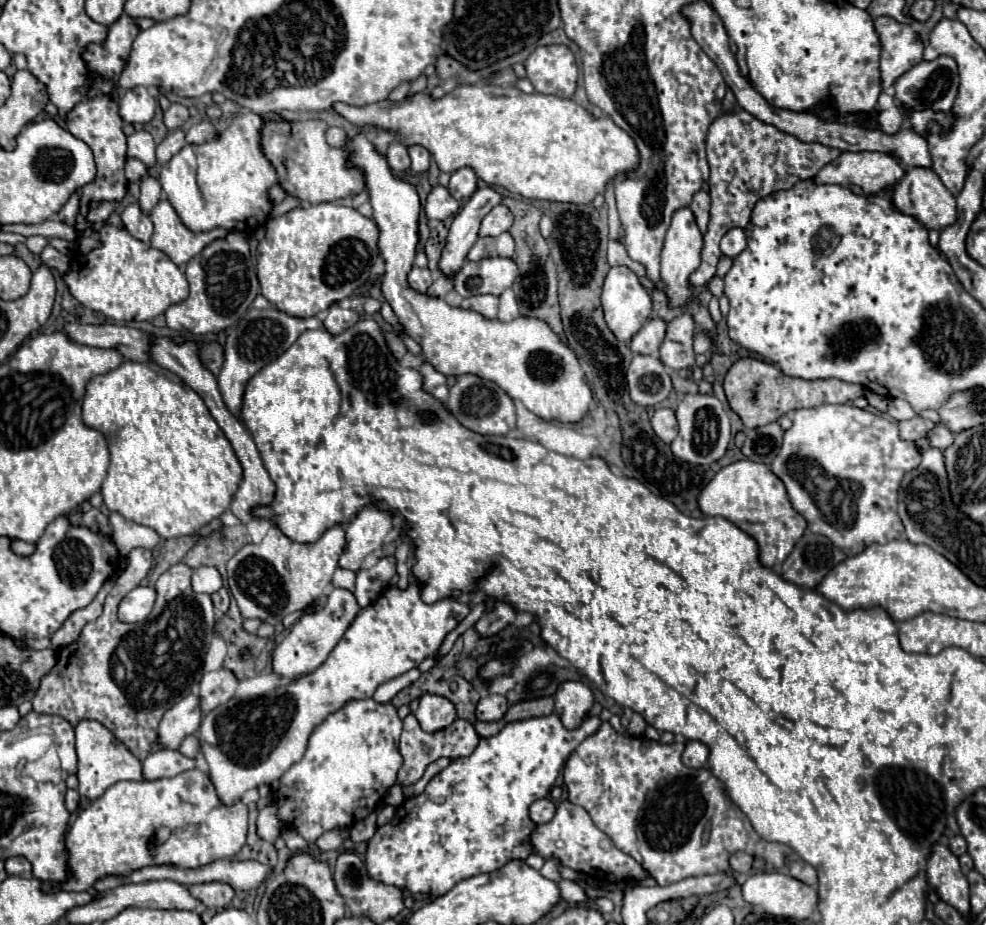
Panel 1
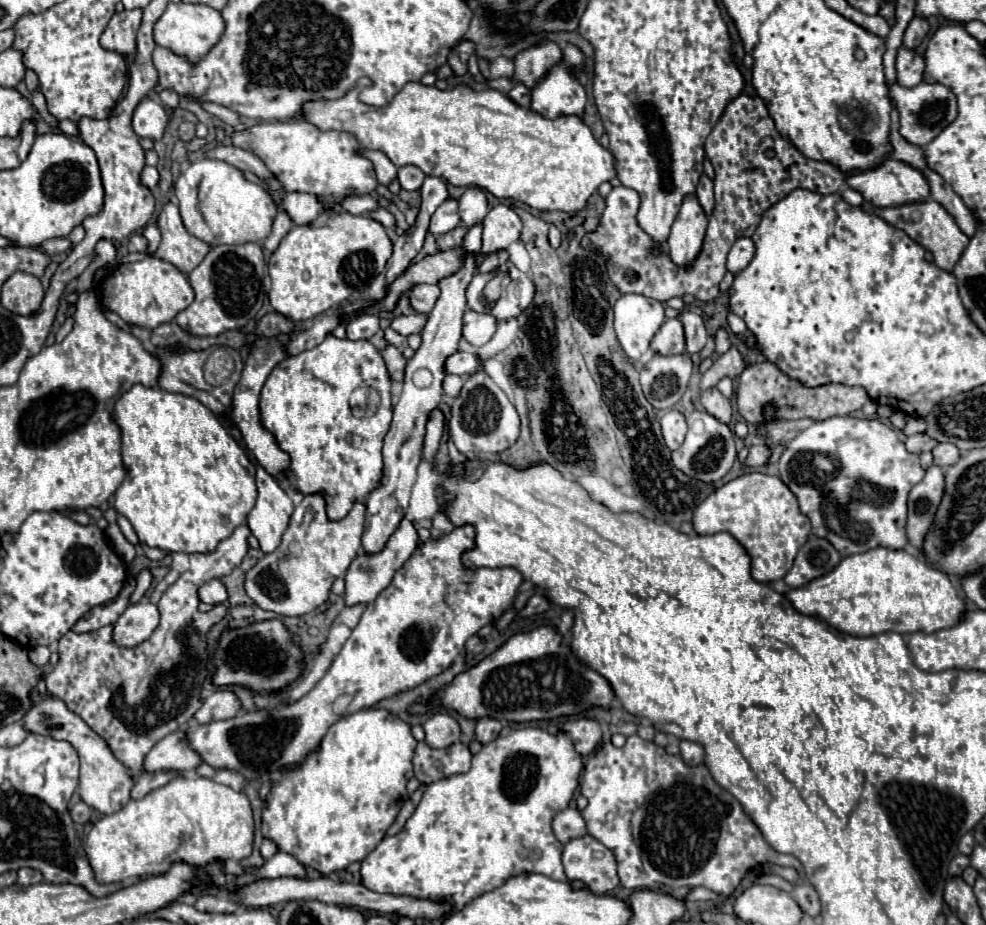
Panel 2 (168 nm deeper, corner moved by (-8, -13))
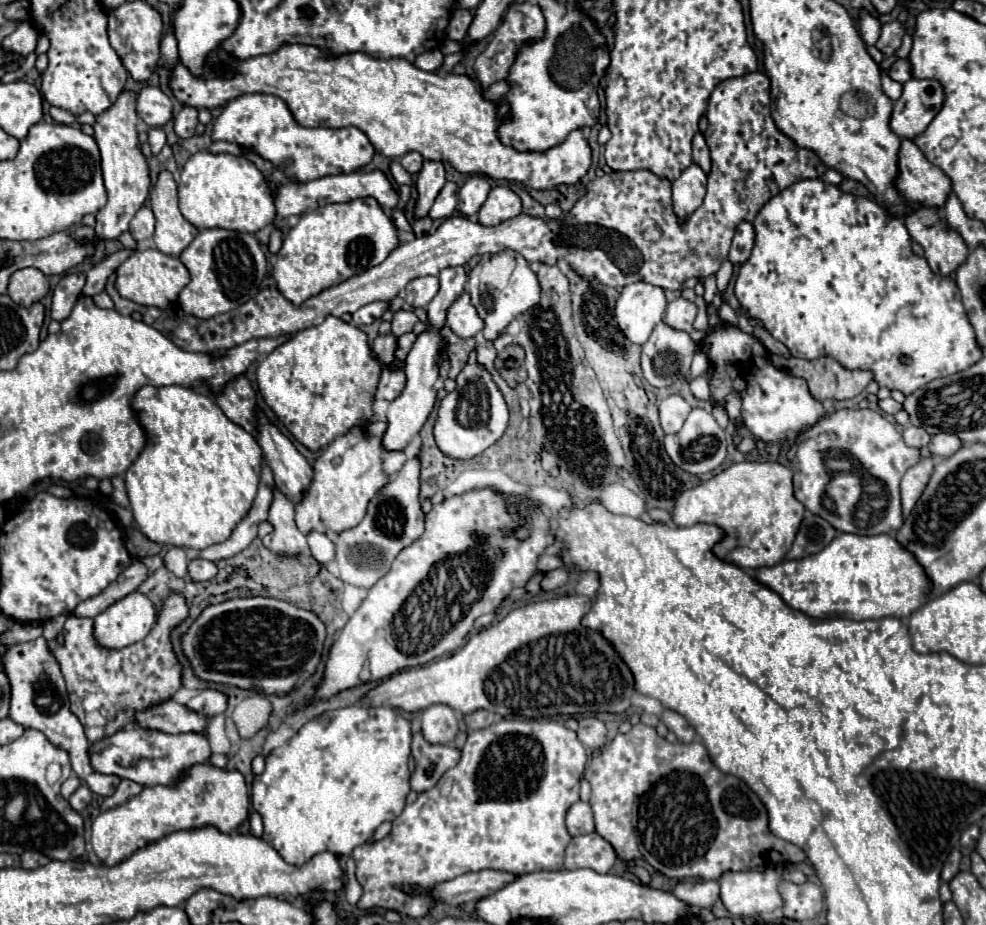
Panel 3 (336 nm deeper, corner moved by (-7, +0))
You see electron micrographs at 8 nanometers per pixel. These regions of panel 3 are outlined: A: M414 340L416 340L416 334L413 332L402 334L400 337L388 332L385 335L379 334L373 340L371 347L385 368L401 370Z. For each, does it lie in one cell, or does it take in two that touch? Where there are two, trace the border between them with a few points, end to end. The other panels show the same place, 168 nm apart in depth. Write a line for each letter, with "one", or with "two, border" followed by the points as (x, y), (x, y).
A: two, border (399, 337), (395, 350), (395, 361), (401, 367)

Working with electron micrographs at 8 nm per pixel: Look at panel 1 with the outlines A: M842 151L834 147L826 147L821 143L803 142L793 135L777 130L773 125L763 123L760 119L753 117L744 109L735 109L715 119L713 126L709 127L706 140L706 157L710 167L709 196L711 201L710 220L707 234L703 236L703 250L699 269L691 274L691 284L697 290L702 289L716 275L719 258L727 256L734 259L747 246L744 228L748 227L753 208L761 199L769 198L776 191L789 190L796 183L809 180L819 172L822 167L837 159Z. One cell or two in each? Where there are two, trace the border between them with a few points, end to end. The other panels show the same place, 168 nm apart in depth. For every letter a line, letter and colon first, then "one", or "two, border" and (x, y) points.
A: two, border (743, 229), (739, 227), (731, 228), (720, 239), (719, 247), (723, 255)

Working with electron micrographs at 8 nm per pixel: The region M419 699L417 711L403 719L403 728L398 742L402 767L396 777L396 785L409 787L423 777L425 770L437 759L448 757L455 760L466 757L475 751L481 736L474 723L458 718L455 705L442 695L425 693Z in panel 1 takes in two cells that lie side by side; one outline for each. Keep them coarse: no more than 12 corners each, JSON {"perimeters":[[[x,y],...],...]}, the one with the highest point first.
{"perimeters":[[[425,693],[414,716],[426,733],[449,727],[458,718],[442,695]],[[407,715],[398,742],[396,785],[419,782],[441,757],[471,755],[481,739],[474,723],[423,731]]]}

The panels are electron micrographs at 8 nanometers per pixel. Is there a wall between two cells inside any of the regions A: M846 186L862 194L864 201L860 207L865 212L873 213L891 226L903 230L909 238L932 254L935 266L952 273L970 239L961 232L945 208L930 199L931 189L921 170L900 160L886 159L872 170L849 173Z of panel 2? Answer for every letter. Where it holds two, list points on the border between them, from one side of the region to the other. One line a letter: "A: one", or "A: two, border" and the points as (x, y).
A: two, border (929, 199), (886, 207), (876, 207), (868, 201), (864, 201)

